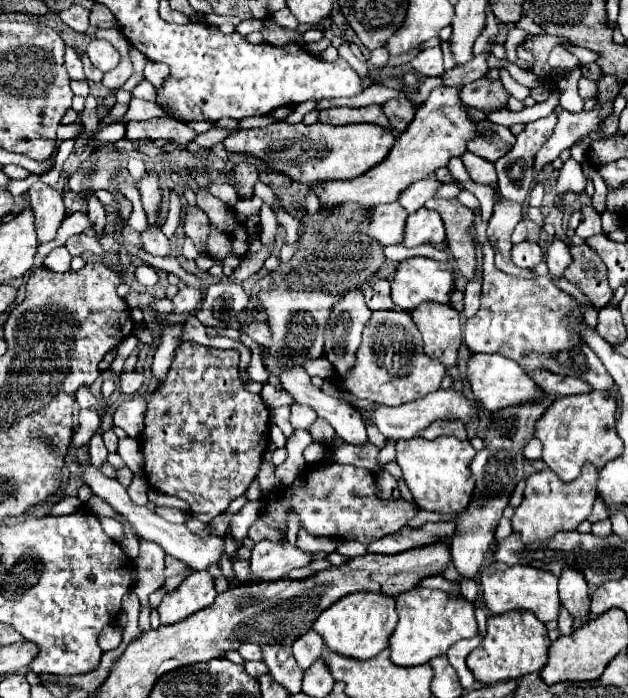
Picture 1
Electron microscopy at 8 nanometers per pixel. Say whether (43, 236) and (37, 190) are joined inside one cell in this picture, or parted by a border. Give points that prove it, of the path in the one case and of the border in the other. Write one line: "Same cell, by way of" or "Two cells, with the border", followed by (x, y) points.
Same cell, by way of (46, 212)

